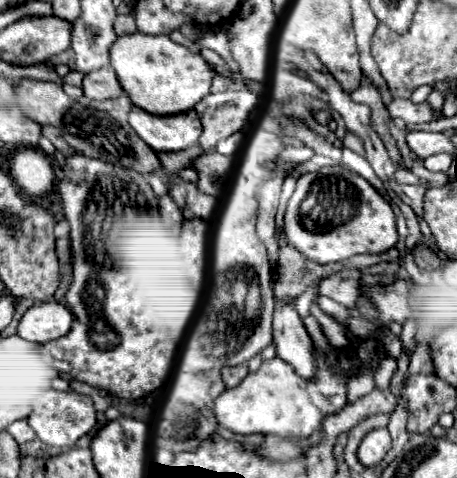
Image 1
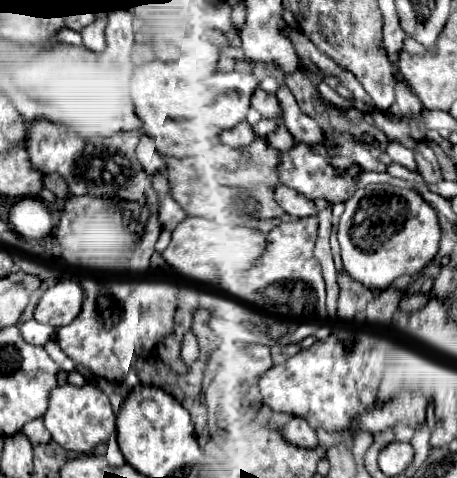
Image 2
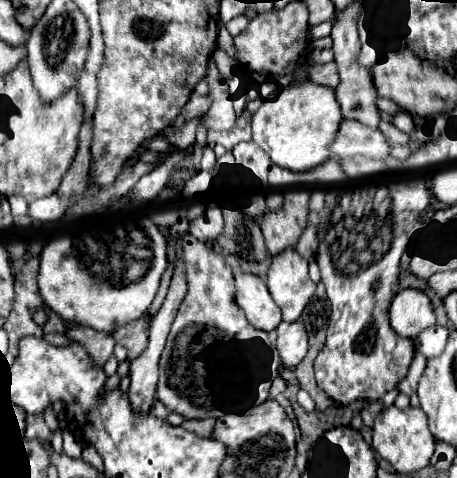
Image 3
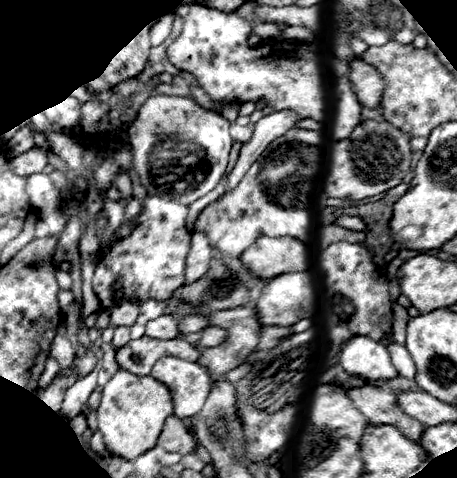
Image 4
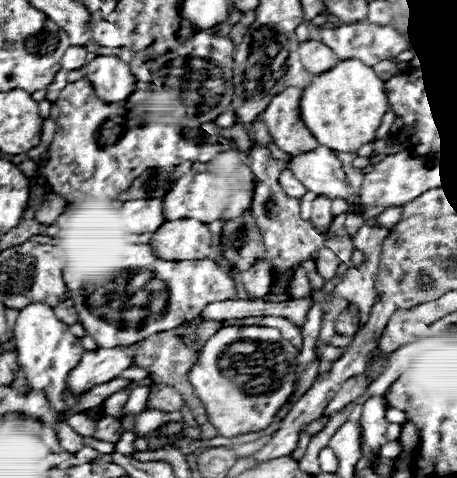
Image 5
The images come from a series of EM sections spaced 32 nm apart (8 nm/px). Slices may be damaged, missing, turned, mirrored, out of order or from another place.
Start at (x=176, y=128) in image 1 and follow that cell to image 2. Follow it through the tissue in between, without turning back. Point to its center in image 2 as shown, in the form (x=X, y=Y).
(x=175, y=139)

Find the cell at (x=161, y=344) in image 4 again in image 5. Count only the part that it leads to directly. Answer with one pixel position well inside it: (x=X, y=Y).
(x=320, y=171)

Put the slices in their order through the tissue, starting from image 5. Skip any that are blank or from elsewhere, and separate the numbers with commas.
5, 1, 2, 3, 4

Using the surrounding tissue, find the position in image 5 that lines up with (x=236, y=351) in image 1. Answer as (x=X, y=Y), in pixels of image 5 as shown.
(x=89, y=309)

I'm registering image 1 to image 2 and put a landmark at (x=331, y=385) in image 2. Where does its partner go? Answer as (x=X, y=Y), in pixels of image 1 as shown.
(x=296, y=398)

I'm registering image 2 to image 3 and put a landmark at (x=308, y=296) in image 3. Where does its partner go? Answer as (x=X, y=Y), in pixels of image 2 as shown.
(x=172, y=260)

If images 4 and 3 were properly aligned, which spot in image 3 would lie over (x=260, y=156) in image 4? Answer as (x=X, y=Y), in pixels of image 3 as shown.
(x=168, y=341)

